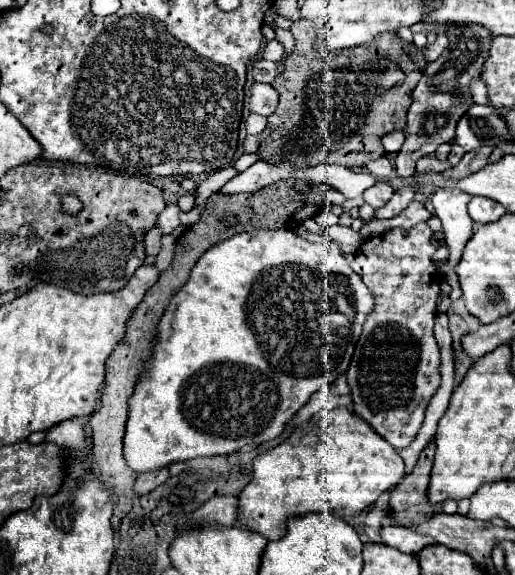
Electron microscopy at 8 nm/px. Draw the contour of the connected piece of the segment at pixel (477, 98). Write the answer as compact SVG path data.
M474 80L470 88L472 88L472 98L476 104L488 104L488 90L482 80Z

